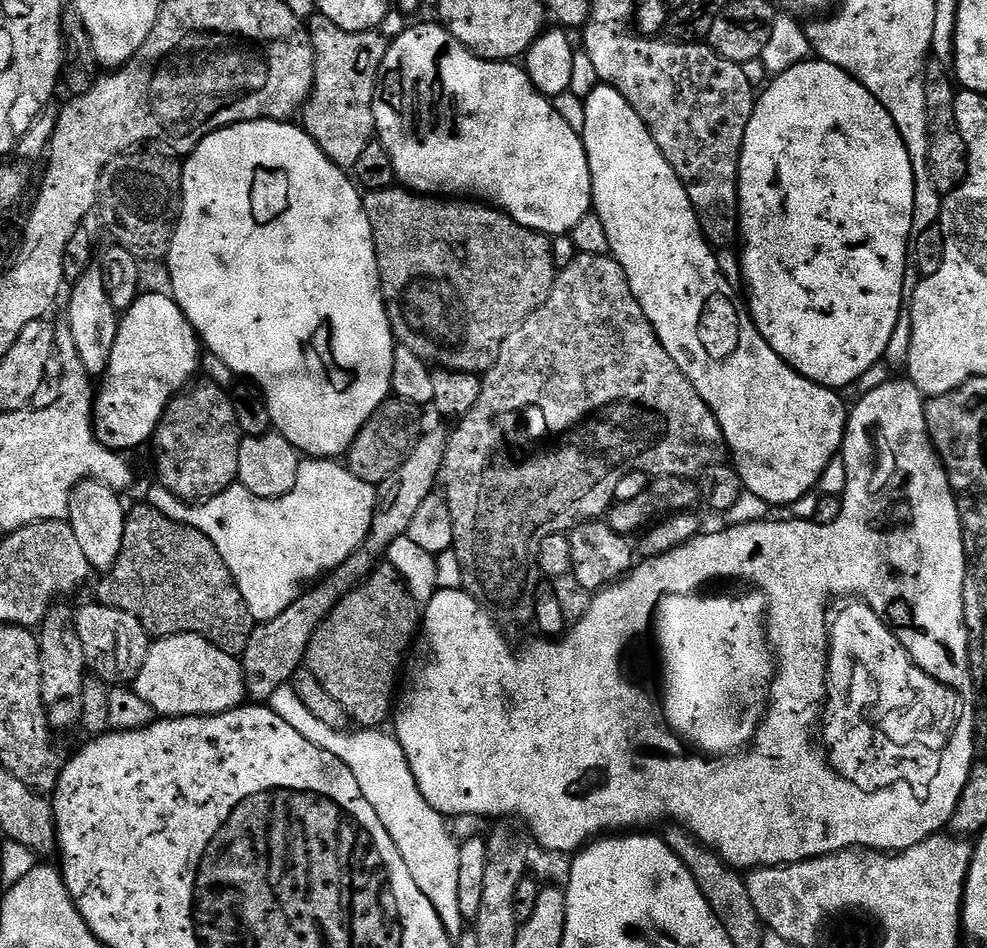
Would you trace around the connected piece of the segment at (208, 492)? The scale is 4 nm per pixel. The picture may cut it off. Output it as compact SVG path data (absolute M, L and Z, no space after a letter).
M193 383L168 403L156 435L150 441L150 448L156 451L159 487L192 505L213 500L237 483L238 450L242 439L232 396L217 384L203 383Z

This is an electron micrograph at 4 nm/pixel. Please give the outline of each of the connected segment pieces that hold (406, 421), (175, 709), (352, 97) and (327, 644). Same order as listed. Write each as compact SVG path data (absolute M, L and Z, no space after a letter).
M389 398L362 426L362 430L354 438L346 453L346 466L354 474L354 478L362 478L362 482L379 486L390 474L406 462L410 450L414 450L417 440L422 435L420 428L421 409L417 405Z
M198 634L165 636L149 647L134 691L160 718L217 716L245 703L244 665Z
M316 14L313 17L312 21L307 21L306 27L316 51L316 81L312 87L312 95L302 109L302 127L306 135L324 151L326 158L330 158L330 162L345 170L352 170L355 169L362 150L366 150L366 146L373 143L376 136L374 90L390 40L380 30L350 33L349 30L339 29L334 22L322 15Z
M380 566L373 571L372 575L358 585L353 592L347 592L338 603L331 614L325 618L318 626L318 630L312 635L312 641L308 647L308 655L306 657L306 667L308 671L314 674L314 678L318 678L318 682L322 682L322 690L326 690L326 694L330 694L330 698L334 698L334 702L338 702L338 706L342 706L342 710L346 710L349 721L353 725L359 726L364 730L376 730L384 723L389 723L390 717L394 712L394 697L397 695L398 687L396 688L396 679L400 676L400 667L404 664L404 655L408 652L408 647L412 644L412 639L417 639L418 633L422 628L422 608L417 600L415 600L408 591L404 580L395 569L389 566Z

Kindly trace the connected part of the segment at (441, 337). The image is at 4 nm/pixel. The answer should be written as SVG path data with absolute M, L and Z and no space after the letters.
M393 186L377 192L368 192L364 196L364 209L370 218L370 226L374 234L380 289L384 295L384 305L392 327L392 334L399 347L418 354L418 358L422 358L424 363L429 366L435 366L446 372L466 372L469 374L488 372L494 366L494 362L502 350L502 342L506 342L508 335L522 321L530 318L530 314L534 314L534 310L542 307L556 281L558 269L552 257L552 240L526 226L518 226L506 213L483 202L465 202L460 198L425 196L403 186Z

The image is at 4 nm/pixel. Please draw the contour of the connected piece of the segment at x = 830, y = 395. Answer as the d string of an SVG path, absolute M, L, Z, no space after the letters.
M601 83L596 85L593 92L584 98L583 102L584 126L582 139L588 165L590 166L590 178L592 179L592 212L599 218L603 229L606 230L608 250L612 259L618 262L618 266L622 266L622 270L630 284L630 290L634 294L642 314L650 322L658 342L662 342L662 346L666 350L666 354L670 354L674 366L678 366L678 370L682 370L682 374L686 374L686 378L694 386L694 390L698 390L702 402L706 402L706 406L712 411L716 424L724 435L727 451L731 455L733 452L740 459L737 463L735 462L734 469L740 477L743 491L750 495L757 495L762 502L769 506L775 506L775 504L792 505L797 502L798 498L811 493L819 485L820 476L826 470L827 464L836 458L841 449L843 449L844 429L848 425L850 413L849 405L844 405L844 400L840 397L843 395L837 389L824 388L821 384L815 384L813 380L807 380L801 372L795 372L783 358L778 354L774 354L774 350L768 345L766 338L762 338L762 334L754 326L752 317L748 314L747 307L742 303L741 297L740 300L736 297L736 292L732 289L734 287L733 281L727 280L723 273L720 272L716 261L717 253L700 229L700 220L696 216L694 206L690 202L678 174L674 174L670 162L666 162L662 150L658 150L658 142L654 142L650 130L642 122L642 118L638 118L638 114L630 106L630 102L626 102L626 98L622 98L622 94L618 94L616 88L611 88L610 85Z

